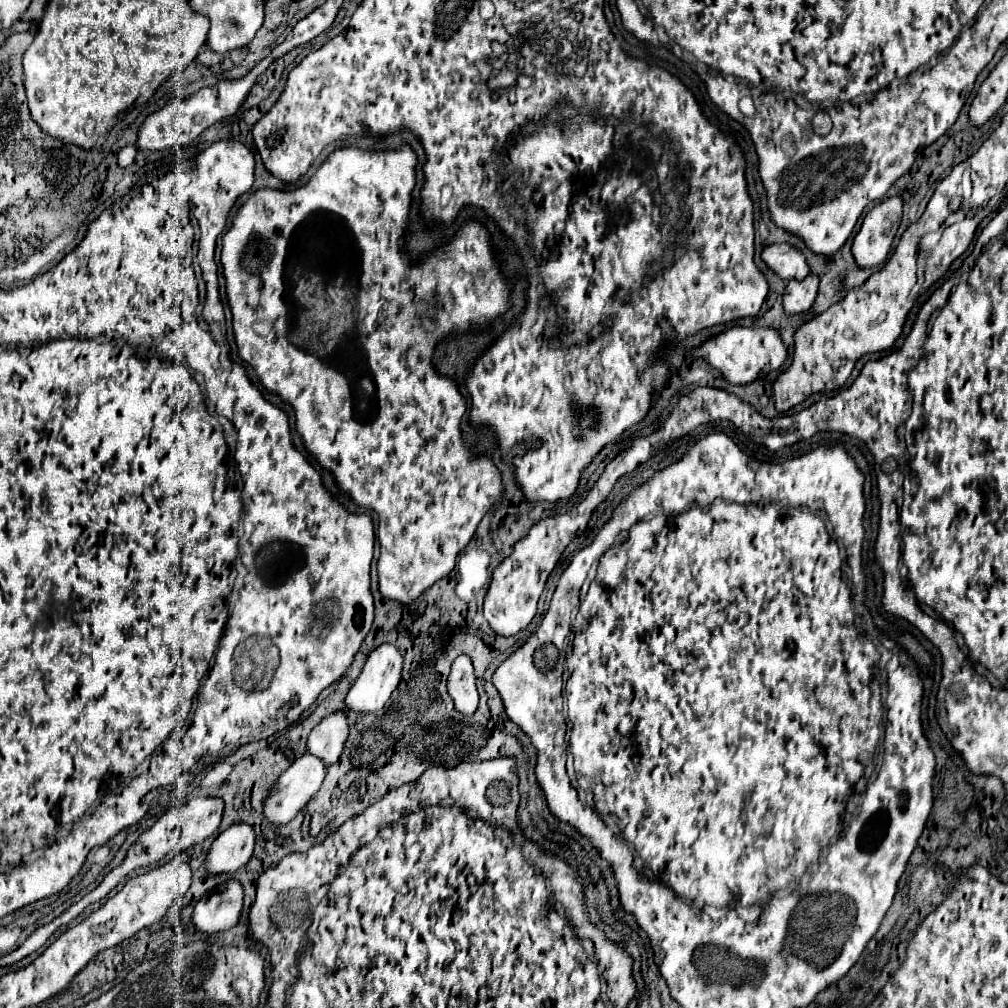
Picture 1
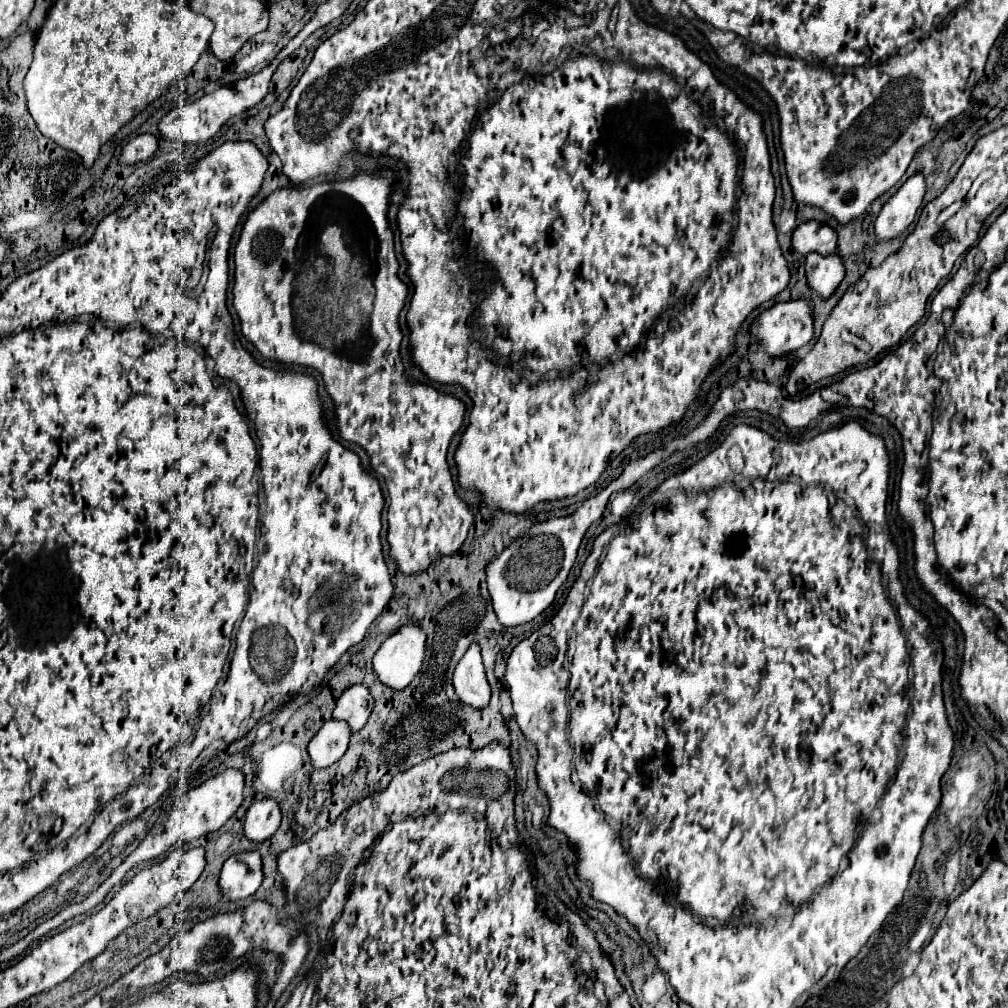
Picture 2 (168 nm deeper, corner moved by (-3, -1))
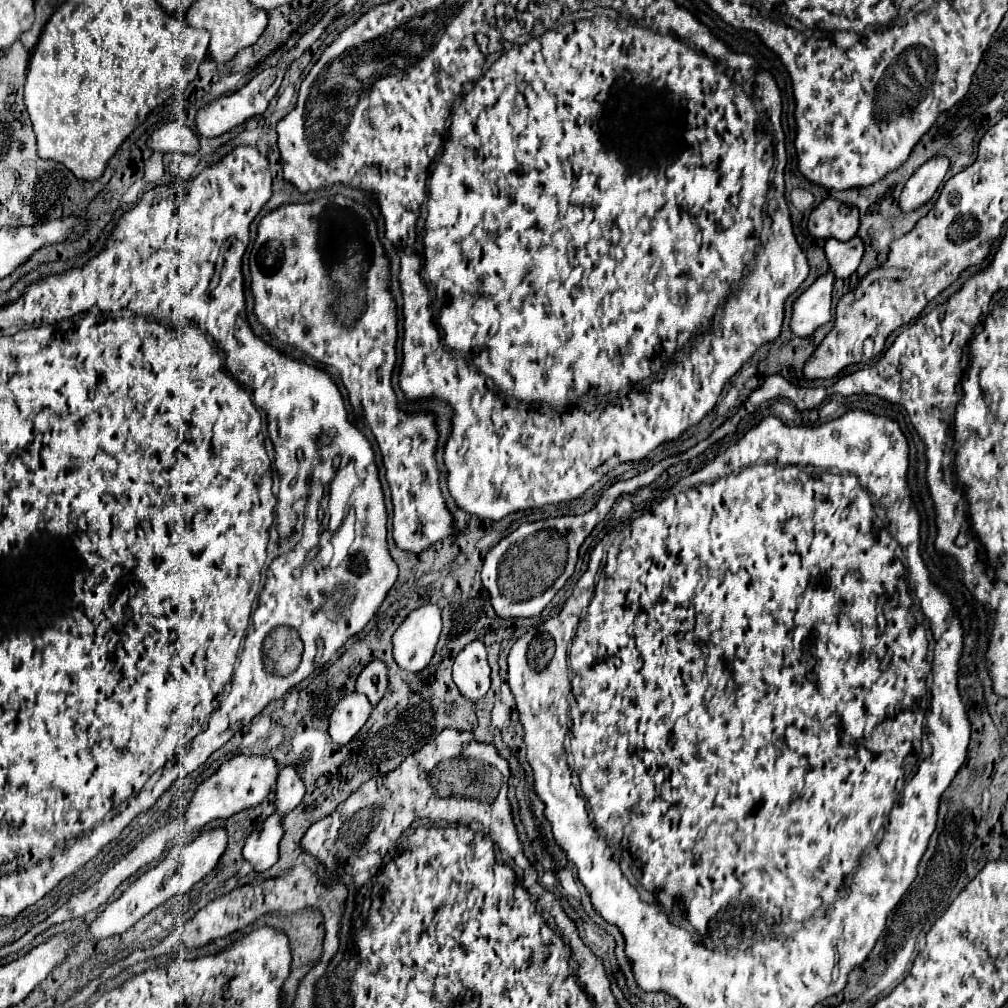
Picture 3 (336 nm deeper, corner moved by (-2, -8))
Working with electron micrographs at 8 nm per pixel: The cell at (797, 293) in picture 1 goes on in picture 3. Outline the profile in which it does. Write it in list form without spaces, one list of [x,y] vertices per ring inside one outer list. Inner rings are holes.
[[[857,237],[845,243],[837,243],[837,239],[827,239],[823,251],[835,279],[849,279],[859,267],[863,255],[863,243],[857,241]]]

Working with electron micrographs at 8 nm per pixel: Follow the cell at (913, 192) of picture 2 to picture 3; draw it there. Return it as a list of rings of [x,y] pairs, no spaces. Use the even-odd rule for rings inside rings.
[[[933,157],[927,163],[923,163],[907,181],[897,201],[899,211],[905,215],[919,209],[923,203],[927,203],[935,195],[935,191],[941,187],[947,169],[949,169],[947,157]]]

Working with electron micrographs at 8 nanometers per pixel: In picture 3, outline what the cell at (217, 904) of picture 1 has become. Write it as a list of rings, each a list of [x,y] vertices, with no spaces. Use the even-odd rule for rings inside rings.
[[[277,815],[267,817],[245,841],[243,861],[251,865],[255,873],[263,873],[271,869],[279,859],[279,839],[283,835],[281,819]]]

